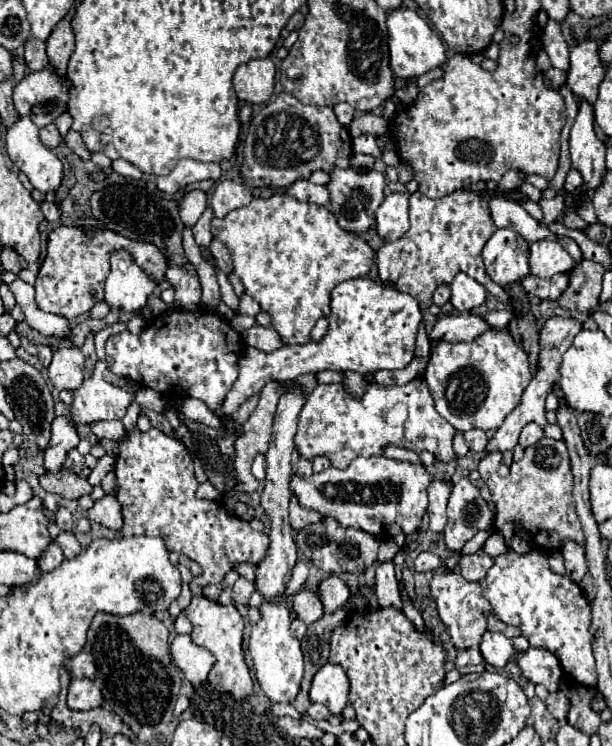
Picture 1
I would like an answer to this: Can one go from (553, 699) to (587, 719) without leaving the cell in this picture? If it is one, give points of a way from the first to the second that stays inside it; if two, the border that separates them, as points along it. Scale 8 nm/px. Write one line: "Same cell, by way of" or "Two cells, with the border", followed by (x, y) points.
Two cells, with the border (566, 690), (567, 697), (571, 702), (571, 708), (566, 722)

